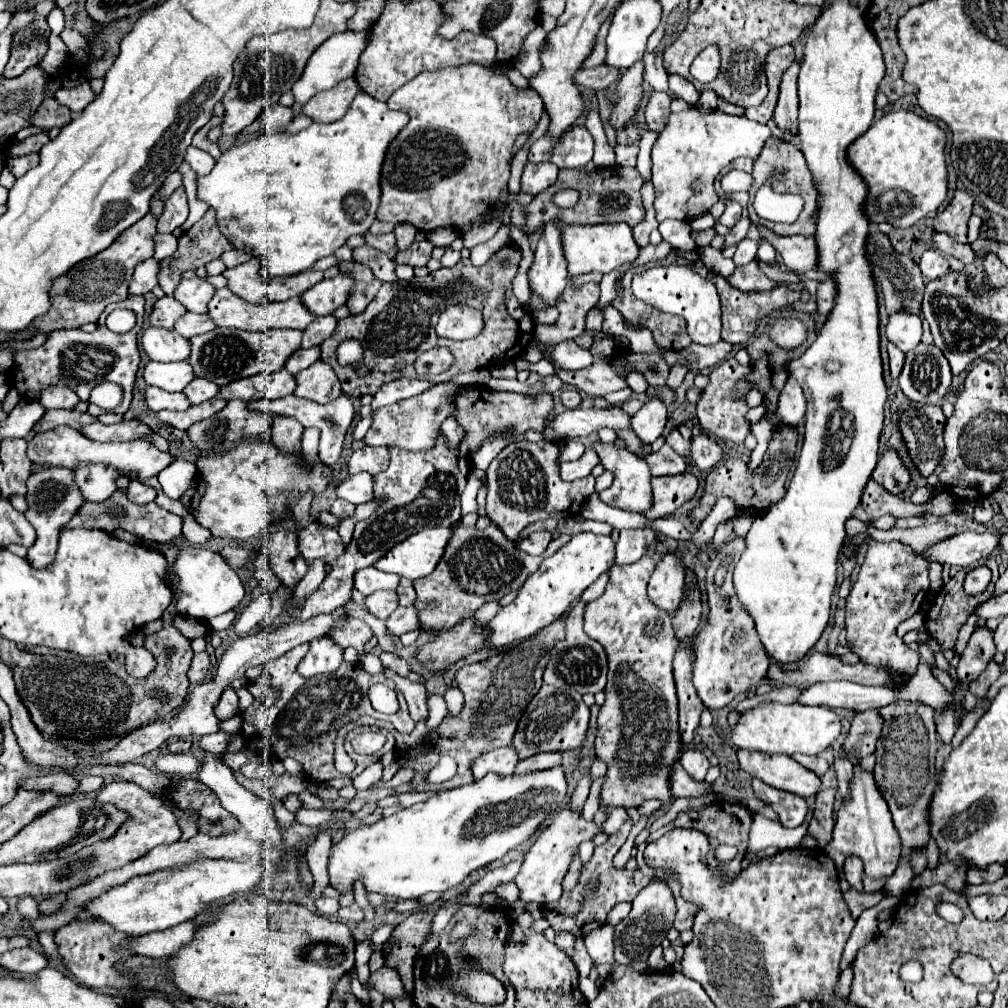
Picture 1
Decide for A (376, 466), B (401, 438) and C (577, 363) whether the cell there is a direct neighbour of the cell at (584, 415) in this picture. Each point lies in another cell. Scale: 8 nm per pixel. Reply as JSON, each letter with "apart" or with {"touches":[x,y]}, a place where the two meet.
{"A":"apart","B":{"touches":[546,424]},"C":"apart"}

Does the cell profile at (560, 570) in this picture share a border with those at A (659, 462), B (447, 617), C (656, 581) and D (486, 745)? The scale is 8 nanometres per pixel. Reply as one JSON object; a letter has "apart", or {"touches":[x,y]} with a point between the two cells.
{"A":"apart","B":{"touches":[543,560]},"C":"apart","D":{"touches":[532,635]}}

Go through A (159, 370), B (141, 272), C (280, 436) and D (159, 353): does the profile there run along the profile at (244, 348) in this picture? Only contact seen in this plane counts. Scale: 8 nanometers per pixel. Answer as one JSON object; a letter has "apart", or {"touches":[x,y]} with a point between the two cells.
{"A":{"touches":[191,367]},"B":"apart","C":"apart","D":{"touches":[190,348]}}

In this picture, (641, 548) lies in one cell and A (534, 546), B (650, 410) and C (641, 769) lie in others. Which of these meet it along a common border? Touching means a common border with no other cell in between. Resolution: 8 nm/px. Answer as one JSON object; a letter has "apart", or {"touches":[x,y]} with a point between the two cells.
{"A":"apart","B":"apart","C":{"touches":[633,562]}}

